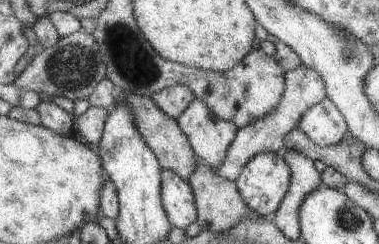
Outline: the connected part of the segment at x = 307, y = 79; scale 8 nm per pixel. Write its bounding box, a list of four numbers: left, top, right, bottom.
[211,65,325,182]

